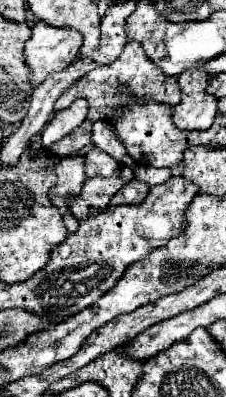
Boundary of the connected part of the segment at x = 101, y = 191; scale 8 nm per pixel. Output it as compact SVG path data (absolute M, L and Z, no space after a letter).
M120 166L112 176L108 178L86 178L82 192L78 198L72 200L70 204L70 212L80 220L86 218L88 208L96 208L96 210L106 210L108 202L112 200L112 196L130 180L134 178L132 170L128 166Z

